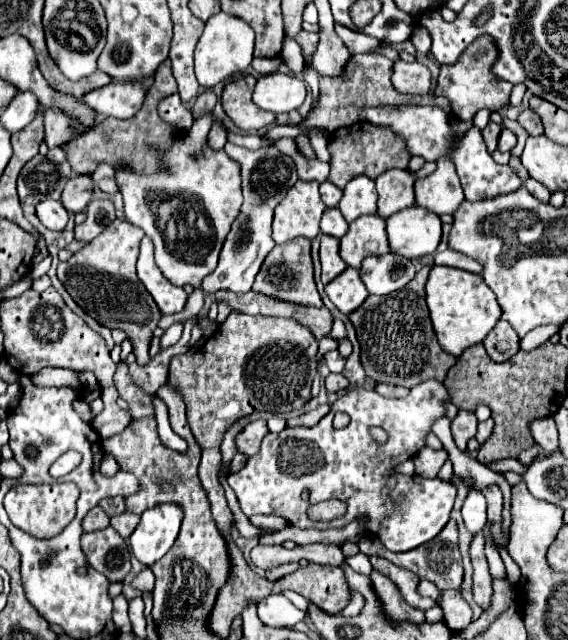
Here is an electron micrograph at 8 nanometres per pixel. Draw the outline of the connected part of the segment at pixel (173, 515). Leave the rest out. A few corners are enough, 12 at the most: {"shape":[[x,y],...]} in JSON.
{"shape":[[162,503],[142,513],[130,549],[152,565],[174,545],[184,511]]}

